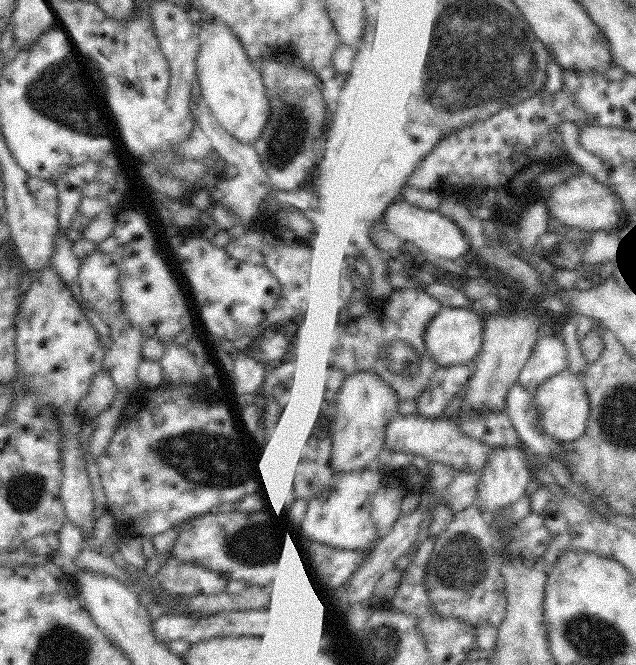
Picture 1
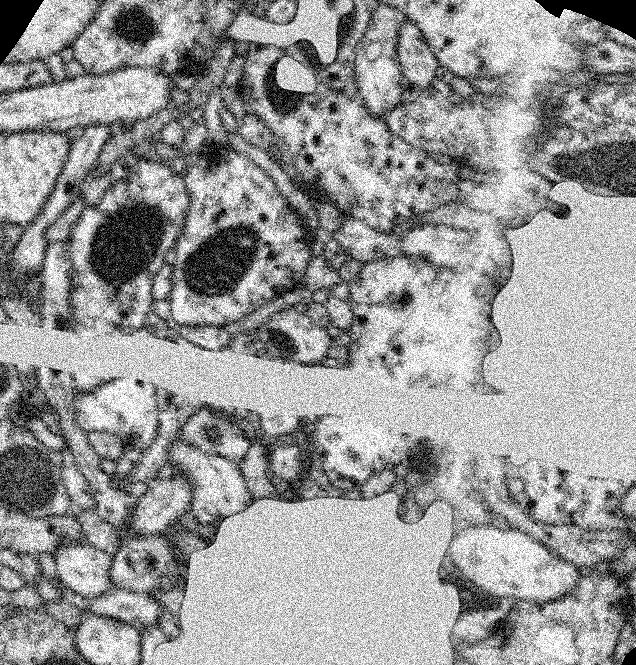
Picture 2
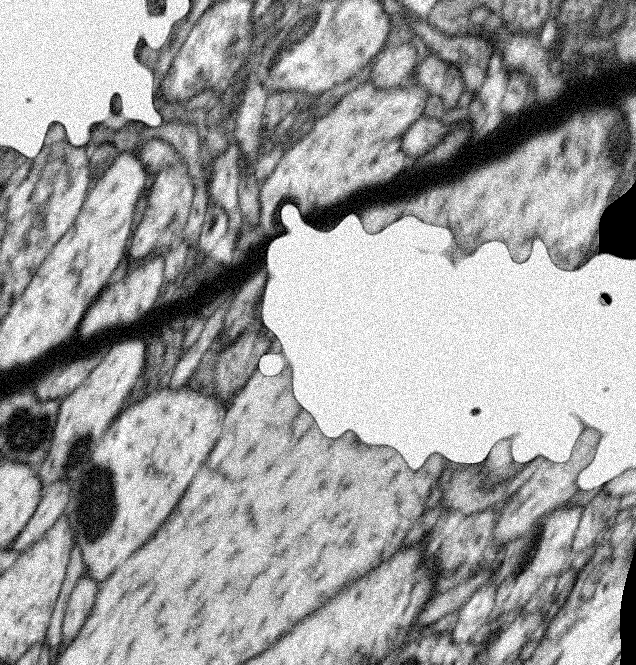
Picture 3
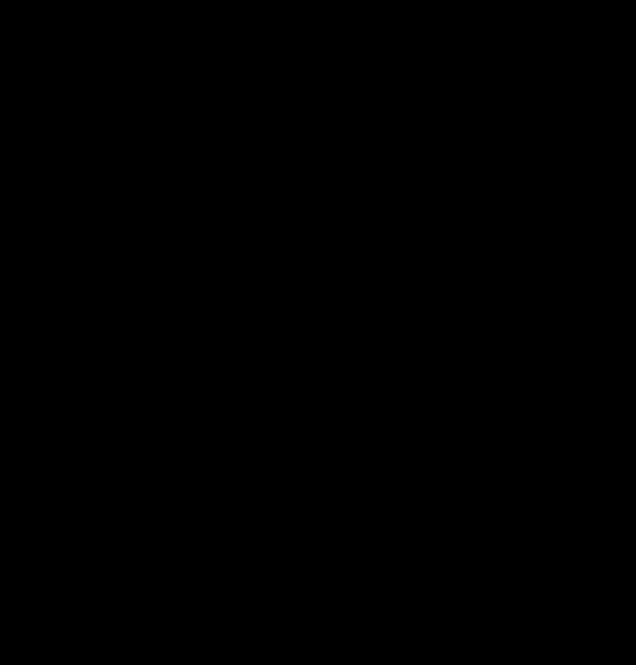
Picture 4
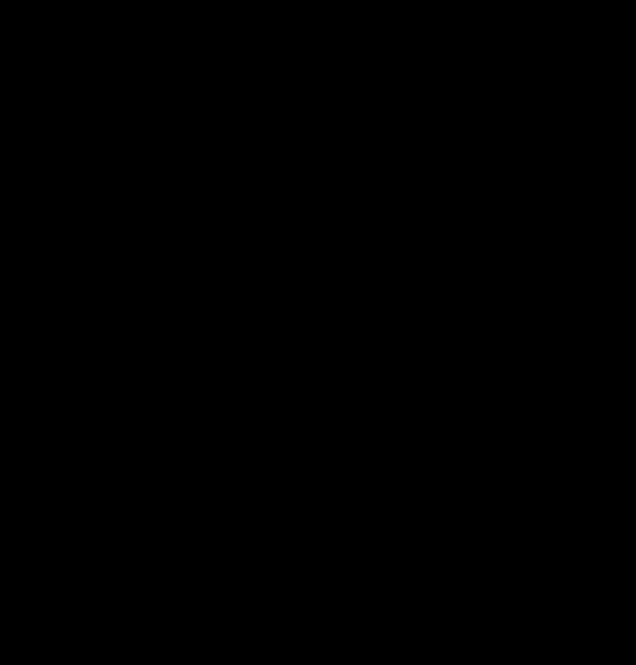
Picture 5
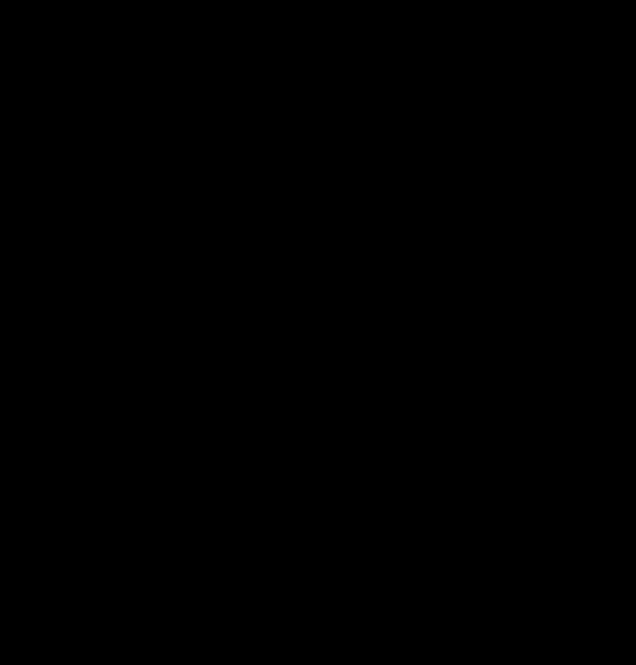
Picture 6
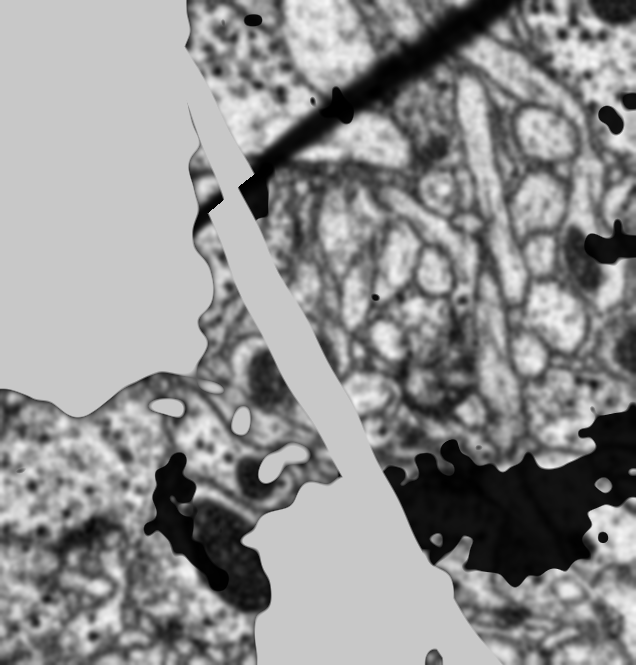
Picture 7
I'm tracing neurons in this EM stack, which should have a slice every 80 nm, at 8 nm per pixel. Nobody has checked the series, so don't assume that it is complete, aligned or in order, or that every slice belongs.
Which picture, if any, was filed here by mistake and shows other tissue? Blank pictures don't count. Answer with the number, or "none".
3

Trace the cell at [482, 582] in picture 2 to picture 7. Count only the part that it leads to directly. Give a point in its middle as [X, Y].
[331, 48]

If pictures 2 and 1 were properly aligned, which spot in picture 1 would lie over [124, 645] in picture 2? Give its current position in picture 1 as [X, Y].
[551, 390]

